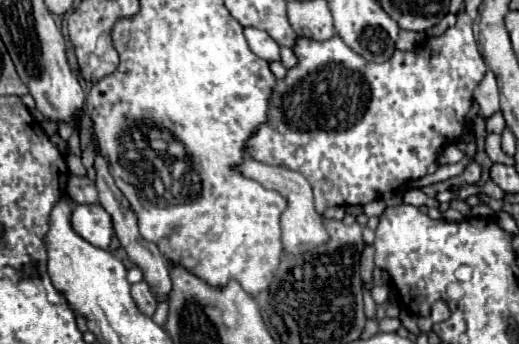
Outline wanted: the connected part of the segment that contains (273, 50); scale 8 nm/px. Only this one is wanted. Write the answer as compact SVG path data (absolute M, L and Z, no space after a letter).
M246 27L244 35L248 39L250 49L264 61L272 63L272 61L280 61L280 45L262 29L254 29L254 27Z

